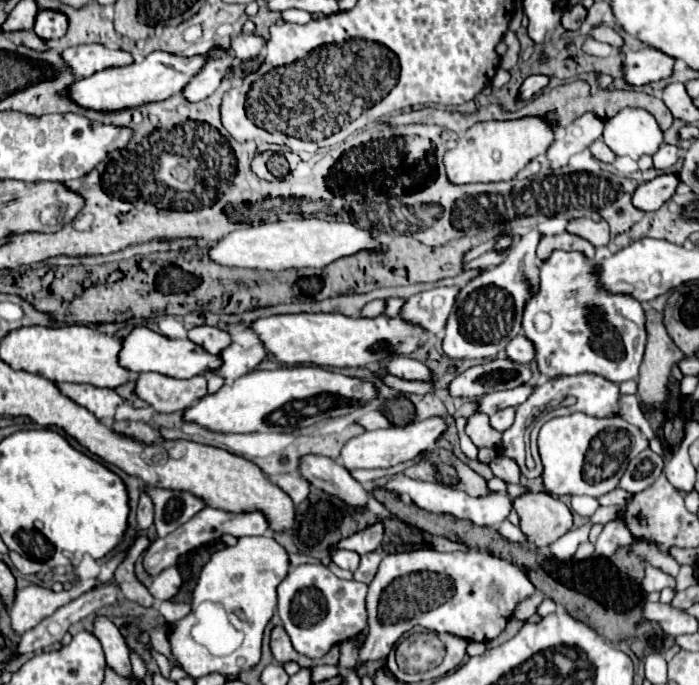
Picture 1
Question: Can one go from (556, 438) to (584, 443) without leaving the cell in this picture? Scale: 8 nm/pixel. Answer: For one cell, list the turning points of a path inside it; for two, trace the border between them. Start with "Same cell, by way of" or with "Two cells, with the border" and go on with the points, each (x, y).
Same cell, by way of (570, 443)

